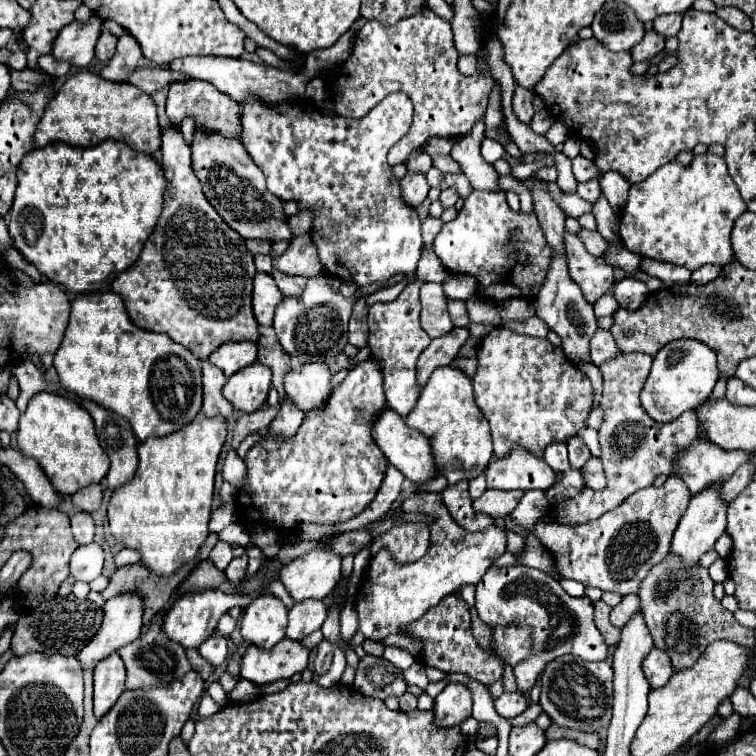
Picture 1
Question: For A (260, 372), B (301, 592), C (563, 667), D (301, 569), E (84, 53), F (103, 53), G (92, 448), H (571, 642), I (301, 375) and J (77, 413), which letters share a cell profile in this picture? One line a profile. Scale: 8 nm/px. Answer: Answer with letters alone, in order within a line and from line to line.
A
B D
C
E
F
G J
H
I

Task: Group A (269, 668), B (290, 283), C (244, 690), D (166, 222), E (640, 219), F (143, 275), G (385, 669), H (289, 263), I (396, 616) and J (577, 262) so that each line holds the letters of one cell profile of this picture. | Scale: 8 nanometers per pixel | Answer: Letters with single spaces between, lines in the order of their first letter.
A
B
C
D F
E
G
H
I
J

